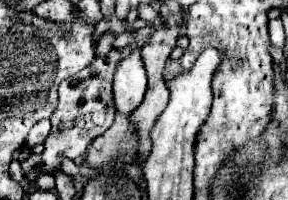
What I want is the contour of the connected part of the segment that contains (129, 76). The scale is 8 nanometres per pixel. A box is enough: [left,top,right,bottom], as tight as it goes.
[113,51,147,115]

